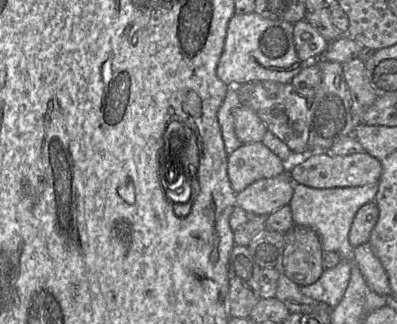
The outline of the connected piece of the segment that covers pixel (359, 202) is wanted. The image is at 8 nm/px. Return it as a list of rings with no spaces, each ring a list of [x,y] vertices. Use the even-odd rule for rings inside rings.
[[[378,183],[360,187],[337,187],[315,189],[294,184],[294,193],[289,203],[295,225],[313,229],[319,236],[324,252],[336,252],[341,259],[352,261],[353,247],[349,241],[349,231],[357,211],[375,199]]]

